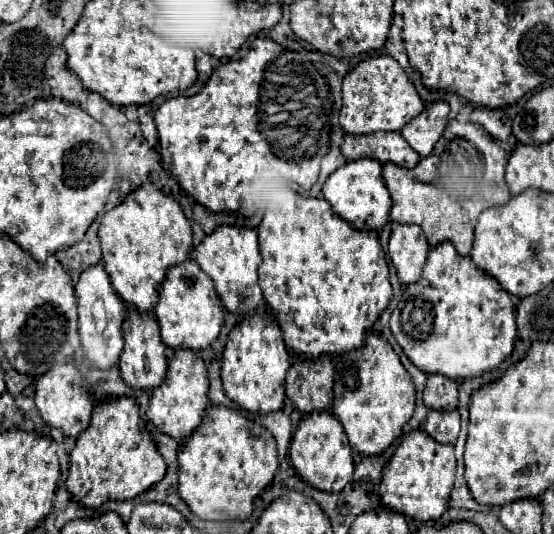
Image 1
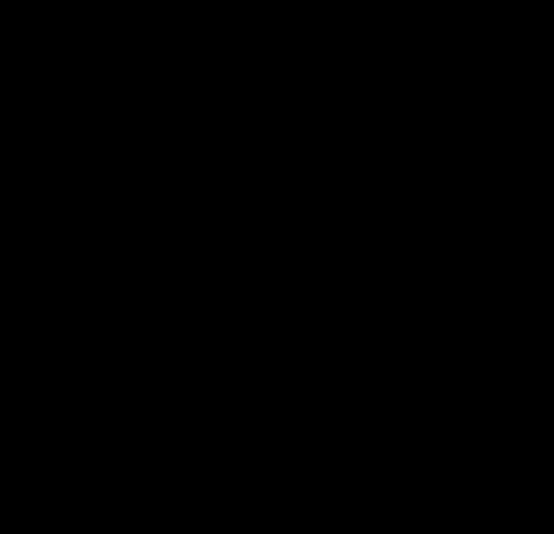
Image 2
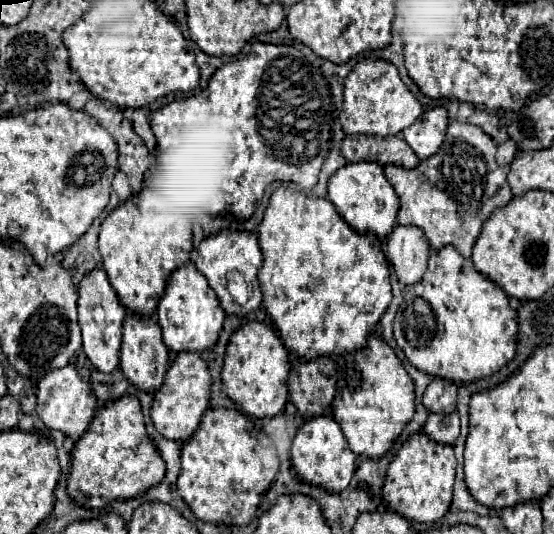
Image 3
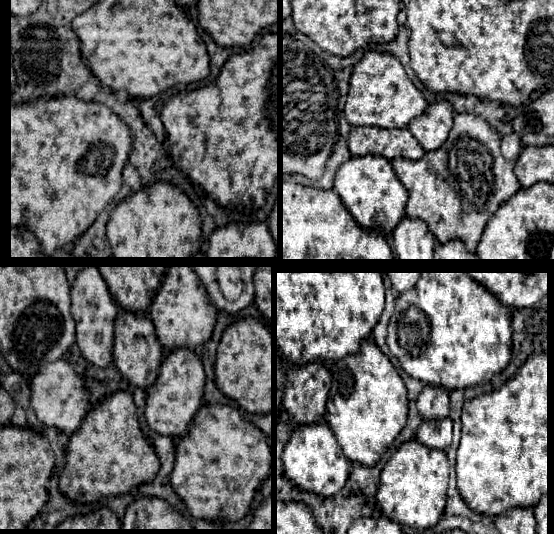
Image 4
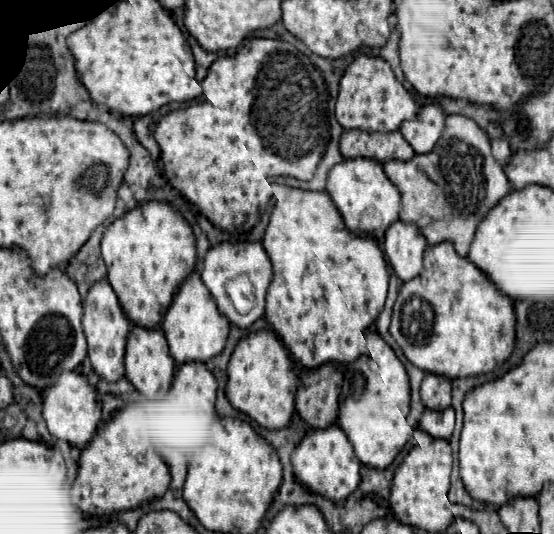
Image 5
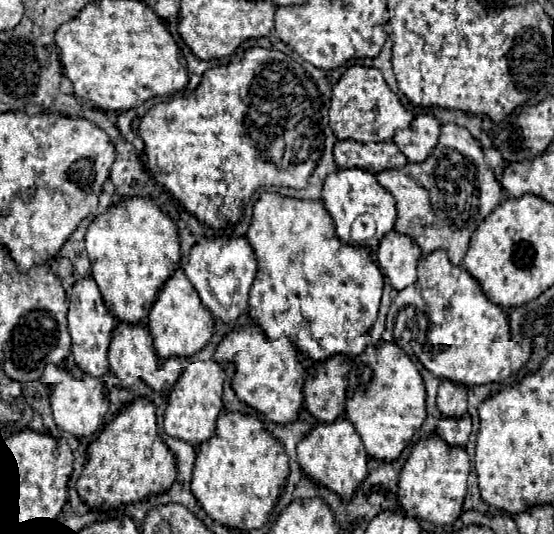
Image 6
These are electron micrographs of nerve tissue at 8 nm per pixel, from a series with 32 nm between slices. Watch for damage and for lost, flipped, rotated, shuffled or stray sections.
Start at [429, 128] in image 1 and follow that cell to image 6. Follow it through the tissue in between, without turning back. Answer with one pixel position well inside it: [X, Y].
[417, 143]

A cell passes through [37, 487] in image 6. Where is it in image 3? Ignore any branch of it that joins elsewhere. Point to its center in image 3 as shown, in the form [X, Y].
[19, 474]

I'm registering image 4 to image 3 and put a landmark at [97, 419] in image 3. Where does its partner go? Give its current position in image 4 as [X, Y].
[90, 414]

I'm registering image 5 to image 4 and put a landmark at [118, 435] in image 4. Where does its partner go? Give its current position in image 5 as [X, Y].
[130, 447]

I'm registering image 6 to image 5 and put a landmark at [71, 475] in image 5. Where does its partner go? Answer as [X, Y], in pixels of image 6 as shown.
[77, 467]

